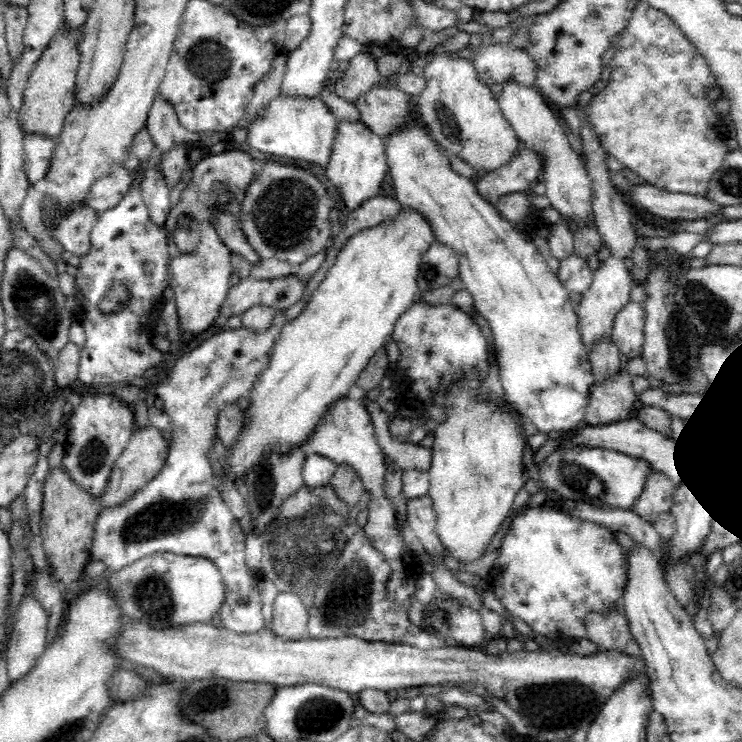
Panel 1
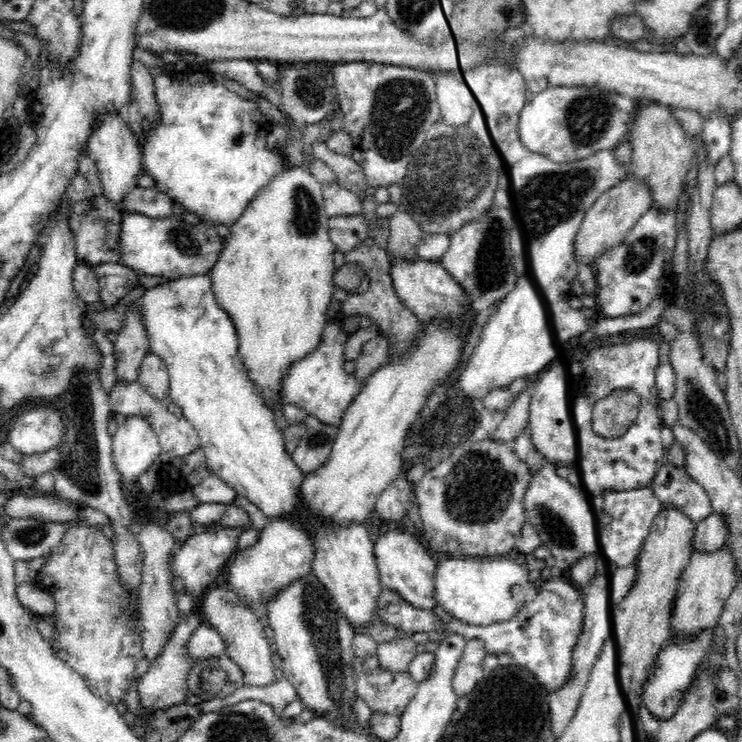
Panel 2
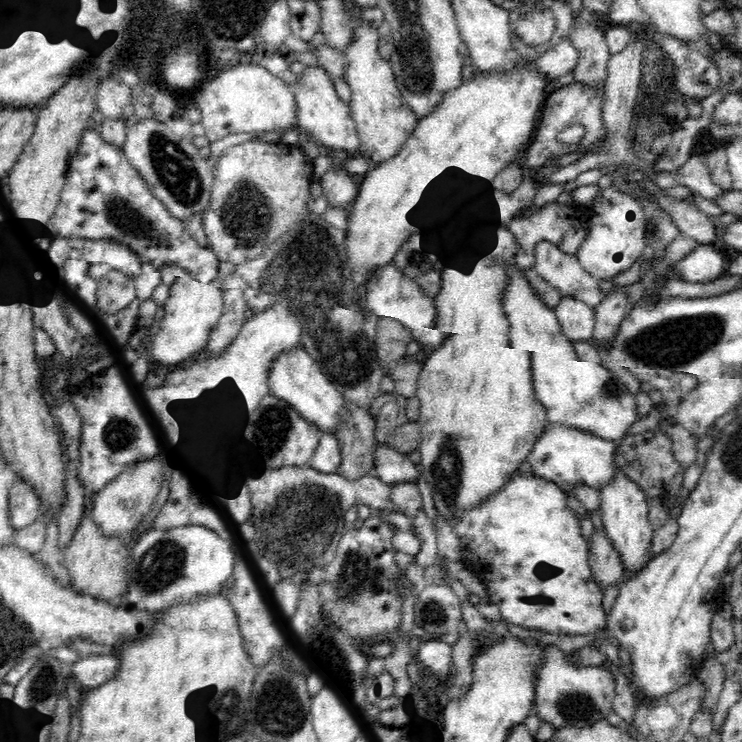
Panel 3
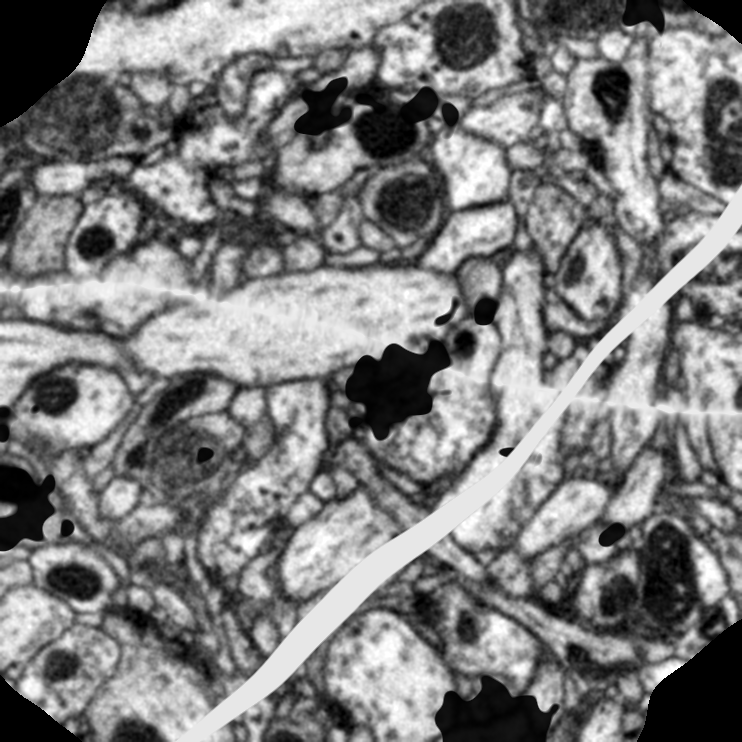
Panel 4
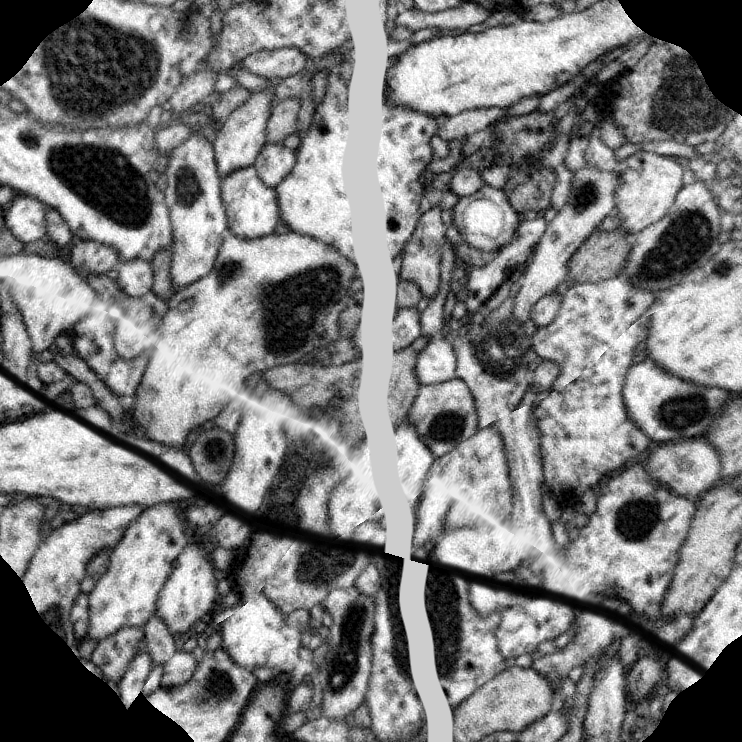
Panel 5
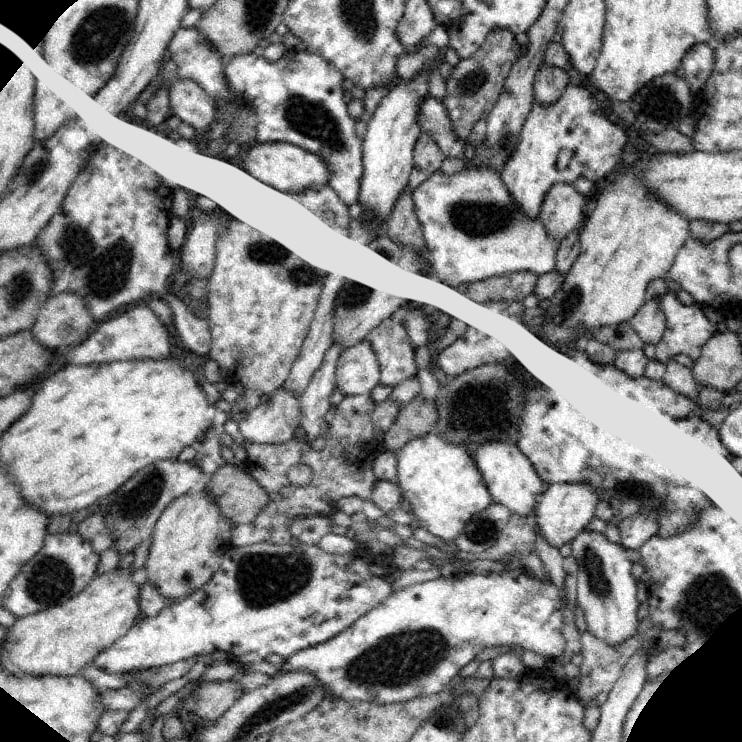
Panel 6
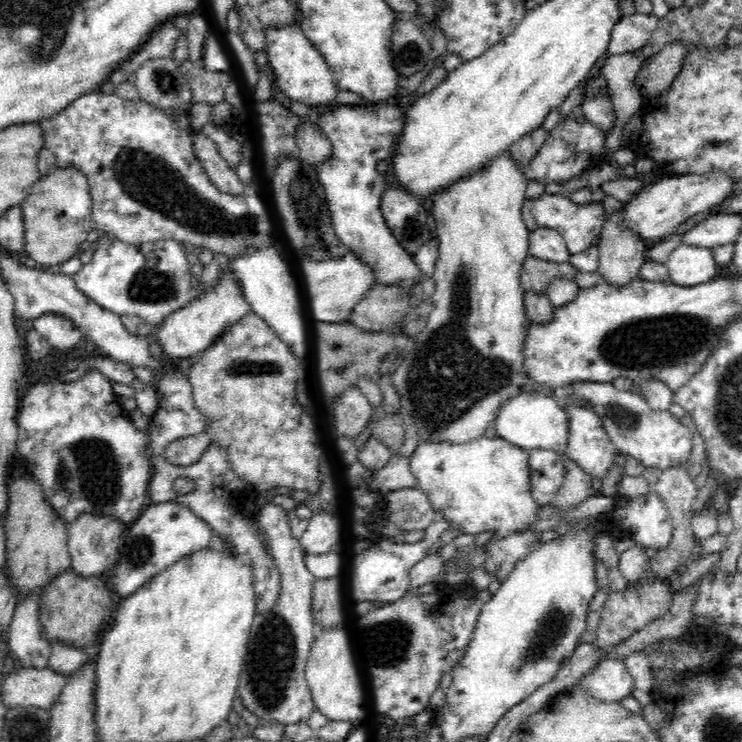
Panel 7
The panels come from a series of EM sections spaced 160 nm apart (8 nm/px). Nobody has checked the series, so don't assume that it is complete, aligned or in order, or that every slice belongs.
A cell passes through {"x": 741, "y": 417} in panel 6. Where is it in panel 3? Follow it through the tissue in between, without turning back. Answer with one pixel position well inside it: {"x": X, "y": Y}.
{"x": 703, "y": 265}

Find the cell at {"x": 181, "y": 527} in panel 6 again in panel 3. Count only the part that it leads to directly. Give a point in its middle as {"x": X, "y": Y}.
{"x": 337, "y": 721}

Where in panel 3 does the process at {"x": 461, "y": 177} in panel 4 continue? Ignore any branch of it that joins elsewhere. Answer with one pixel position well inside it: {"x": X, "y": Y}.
{"x": 244, "y": 98}

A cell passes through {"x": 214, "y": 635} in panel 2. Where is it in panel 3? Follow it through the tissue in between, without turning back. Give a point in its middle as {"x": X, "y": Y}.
{"x": 556, "y": 63}

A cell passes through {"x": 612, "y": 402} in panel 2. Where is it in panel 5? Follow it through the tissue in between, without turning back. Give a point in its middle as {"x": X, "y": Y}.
{"x": 443, "y": 649}

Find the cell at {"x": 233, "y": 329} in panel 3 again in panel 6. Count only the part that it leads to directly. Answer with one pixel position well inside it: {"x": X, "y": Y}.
{"x": 262, "y": 297}

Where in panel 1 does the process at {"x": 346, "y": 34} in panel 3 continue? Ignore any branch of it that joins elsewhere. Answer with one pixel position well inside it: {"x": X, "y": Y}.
{"x": 363, "y": 77}

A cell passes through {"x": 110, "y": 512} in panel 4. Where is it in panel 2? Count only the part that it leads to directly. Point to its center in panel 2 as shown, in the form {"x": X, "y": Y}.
{"x": 454, "y": 98}

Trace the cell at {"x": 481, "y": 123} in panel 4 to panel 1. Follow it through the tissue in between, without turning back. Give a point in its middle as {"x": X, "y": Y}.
{"x": 307, "y": 68}

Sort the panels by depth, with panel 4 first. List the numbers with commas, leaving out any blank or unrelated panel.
4, 1, 2, 3, 5, 7, 6

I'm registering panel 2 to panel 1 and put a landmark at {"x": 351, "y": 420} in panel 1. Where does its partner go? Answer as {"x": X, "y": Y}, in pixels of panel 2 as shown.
{"x": 406, "y": 282}

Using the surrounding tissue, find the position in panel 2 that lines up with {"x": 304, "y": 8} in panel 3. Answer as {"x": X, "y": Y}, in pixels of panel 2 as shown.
{"x": 441, "y": 697}

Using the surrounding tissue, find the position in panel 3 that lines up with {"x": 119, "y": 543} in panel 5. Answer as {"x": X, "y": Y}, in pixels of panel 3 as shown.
{"x": 399, "y": 72}

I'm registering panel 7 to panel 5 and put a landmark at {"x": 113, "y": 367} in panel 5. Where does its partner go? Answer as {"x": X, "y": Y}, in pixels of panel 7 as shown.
{"x": 546, "y": 221}

